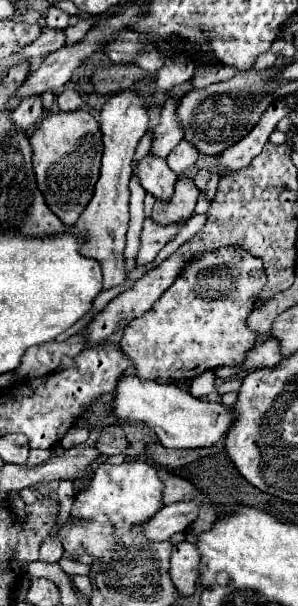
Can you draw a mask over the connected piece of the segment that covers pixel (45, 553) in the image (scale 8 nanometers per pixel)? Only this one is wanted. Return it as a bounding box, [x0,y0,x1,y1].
[40,535,64,563]

